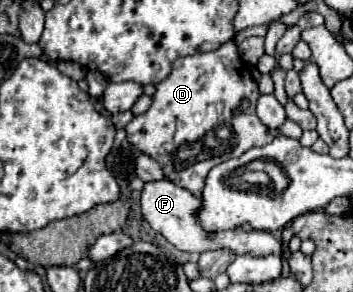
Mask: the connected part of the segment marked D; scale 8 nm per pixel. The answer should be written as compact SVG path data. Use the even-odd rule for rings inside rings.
M231 40L213 52L177 58L171 74L155 86L149 110L127 124L127 140L157 160L167 180L201 198L209 168L273 140L269 128L255 114L257 98L259 88L251 68L241 60L237 44ZM243 100L249 100L249 106L235 114Z

